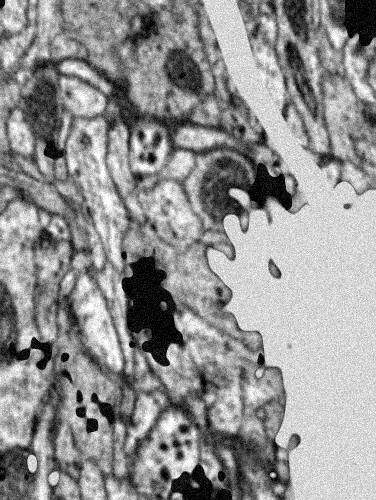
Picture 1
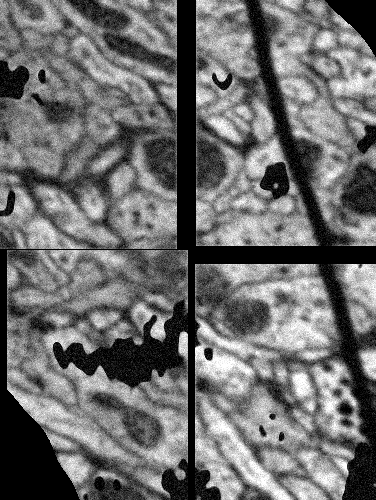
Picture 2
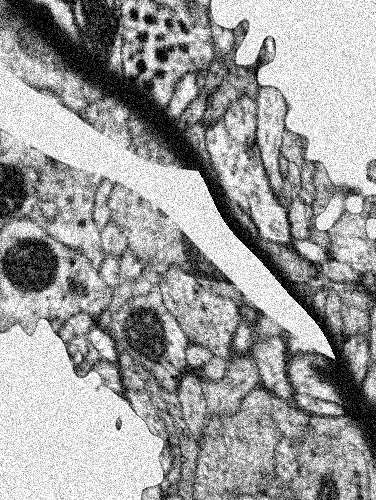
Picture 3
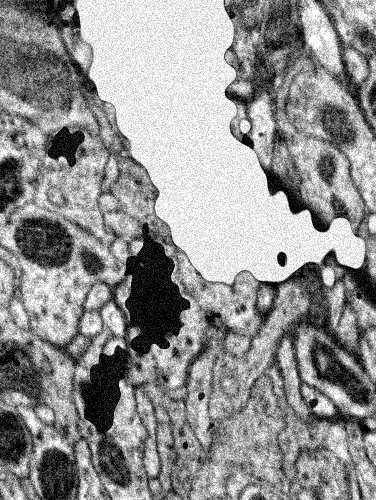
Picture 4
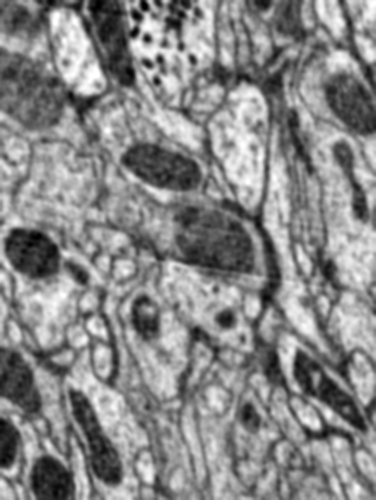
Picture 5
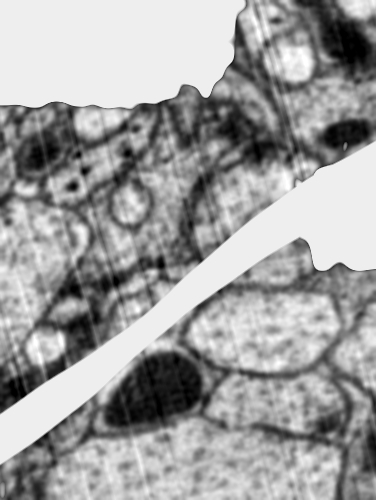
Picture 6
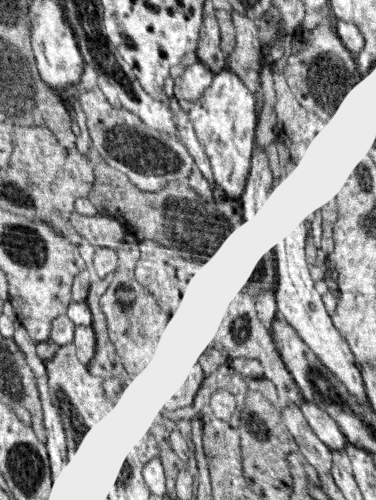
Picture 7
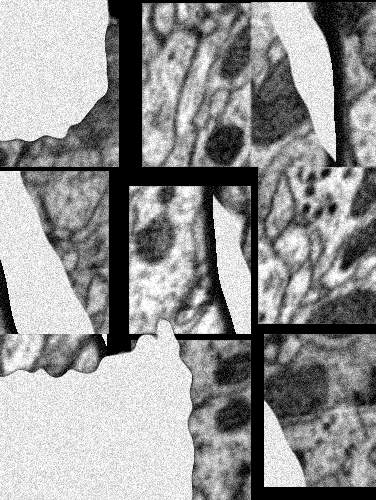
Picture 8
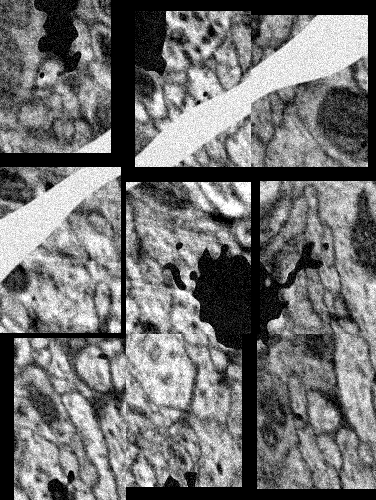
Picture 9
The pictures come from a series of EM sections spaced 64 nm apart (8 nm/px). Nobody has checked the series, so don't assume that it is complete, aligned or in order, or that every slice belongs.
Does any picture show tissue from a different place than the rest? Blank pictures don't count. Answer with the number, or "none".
6

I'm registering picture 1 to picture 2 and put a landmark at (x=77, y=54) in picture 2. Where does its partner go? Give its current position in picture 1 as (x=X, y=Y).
(x=259, y=31)

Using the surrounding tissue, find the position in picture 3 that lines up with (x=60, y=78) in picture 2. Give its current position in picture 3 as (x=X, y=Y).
(x=200, y=458)

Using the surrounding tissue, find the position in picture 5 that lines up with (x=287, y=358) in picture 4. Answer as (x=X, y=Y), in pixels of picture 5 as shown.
(x=274, y=372)

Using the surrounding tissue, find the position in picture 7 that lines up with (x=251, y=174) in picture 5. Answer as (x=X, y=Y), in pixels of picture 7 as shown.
(x=237, y=164)

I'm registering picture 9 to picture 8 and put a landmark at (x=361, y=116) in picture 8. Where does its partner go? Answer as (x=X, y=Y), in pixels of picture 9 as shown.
(x=256, y=150)

